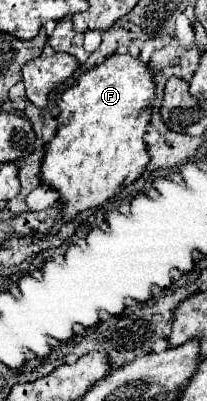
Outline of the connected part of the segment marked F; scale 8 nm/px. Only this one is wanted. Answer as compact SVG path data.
M113 54L103 64L85 70L77 84L67 88L57 100L61 114L57 116L57 134L45 146L45 158L41 164L41 184L47 184L59 194L61 220L73 220L79 212L89 208L99 208L111 196L119 194L125 186L133 184L149 164L149 154L145 146L145 126L151 118L151 100L155 98L153 74L139 58L131 54Z

